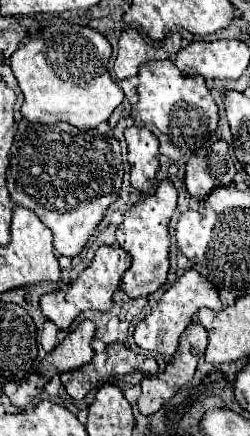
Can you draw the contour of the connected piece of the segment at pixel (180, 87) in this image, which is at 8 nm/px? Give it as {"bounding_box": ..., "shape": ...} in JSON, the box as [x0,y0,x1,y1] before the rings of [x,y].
{"bounding_box":[131,60,219,160],"shape":[[[151,60],[139,68],[137,104],[131,116],[139,126],[147,126],[161,144],[161,154],[171,160],[181,160],[197,152],[217,130],[219,110],[201,76],[185,76],[171,60]]]}

